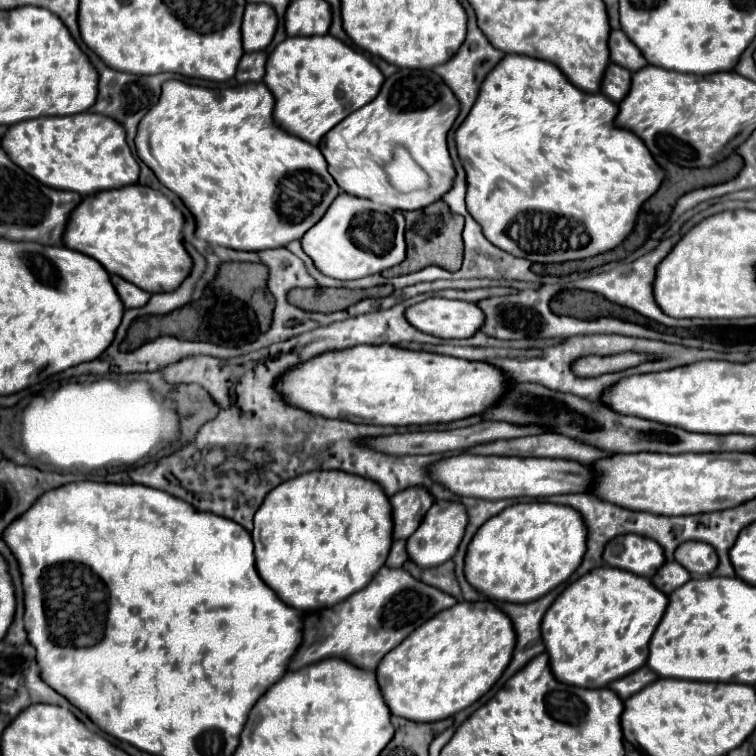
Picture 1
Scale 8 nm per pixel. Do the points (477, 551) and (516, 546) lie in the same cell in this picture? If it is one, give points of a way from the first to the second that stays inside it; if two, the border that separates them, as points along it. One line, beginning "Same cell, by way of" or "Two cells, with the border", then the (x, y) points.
Same cell, by way of (477, 550)

